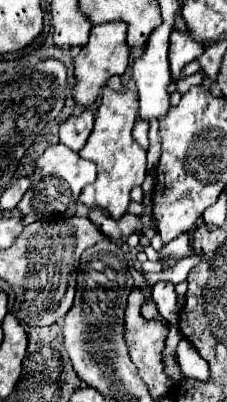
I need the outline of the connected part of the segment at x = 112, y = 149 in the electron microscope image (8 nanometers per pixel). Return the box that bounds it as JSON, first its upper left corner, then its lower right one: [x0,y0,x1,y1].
[80,87,146,217]

